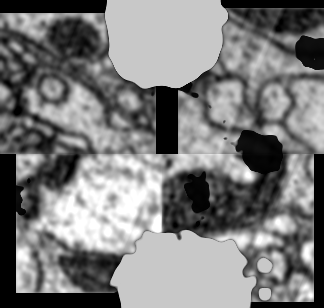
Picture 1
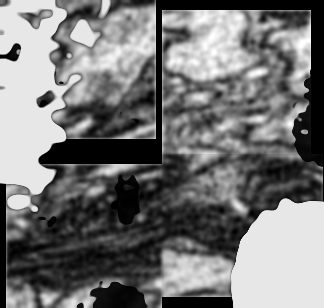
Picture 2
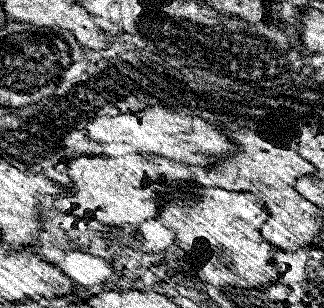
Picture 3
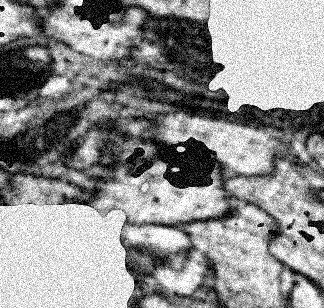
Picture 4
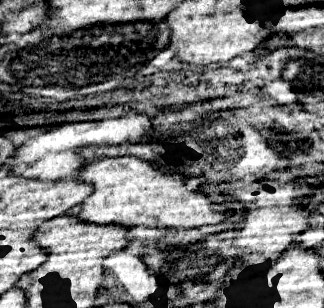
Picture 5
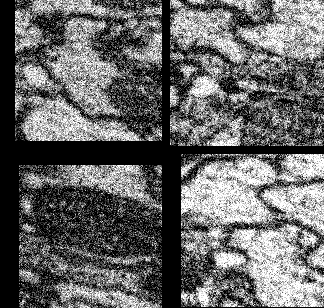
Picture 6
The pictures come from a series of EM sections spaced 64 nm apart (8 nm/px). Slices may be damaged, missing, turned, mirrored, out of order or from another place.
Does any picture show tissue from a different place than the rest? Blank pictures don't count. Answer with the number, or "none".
1

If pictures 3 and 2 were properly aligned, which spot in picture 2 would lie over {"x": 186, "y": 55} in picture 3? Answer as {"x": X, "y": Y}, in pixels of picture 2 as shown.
{"x": 143, "y": 218}

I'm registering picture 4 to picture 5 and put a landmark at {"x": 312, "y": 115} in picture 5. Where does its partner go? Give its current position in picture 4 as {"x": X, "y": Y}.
{"x": 11, "y": 115}

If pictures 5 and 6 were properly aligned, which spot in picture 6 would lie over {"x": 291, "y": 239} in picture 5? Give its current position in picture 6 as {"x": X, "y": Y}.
{"x": 46, "y": 72}

